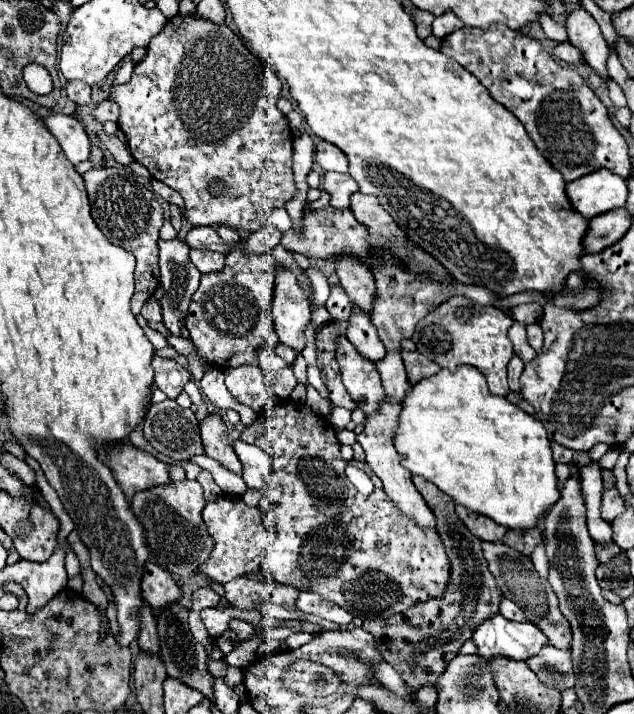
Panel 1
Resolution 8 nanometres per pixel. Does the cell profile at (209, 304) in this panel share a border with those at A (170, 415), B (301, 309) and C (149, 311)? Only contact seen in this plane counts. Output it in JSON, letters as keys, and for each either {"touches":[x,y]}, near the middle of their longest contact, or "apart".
{"A":"apart","B":{"touches":[270,306]},"C":"apart"}

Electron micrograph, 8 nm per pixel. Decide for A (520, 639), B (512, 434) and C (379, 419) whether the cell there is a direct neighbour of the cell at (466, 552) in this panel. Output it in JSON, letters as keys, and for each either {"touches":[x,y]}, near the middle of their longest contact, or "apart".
{"A":{"touches":[481,623]},"B":{"touches":[436,487]},"C":{"touches":[424,501]}}

